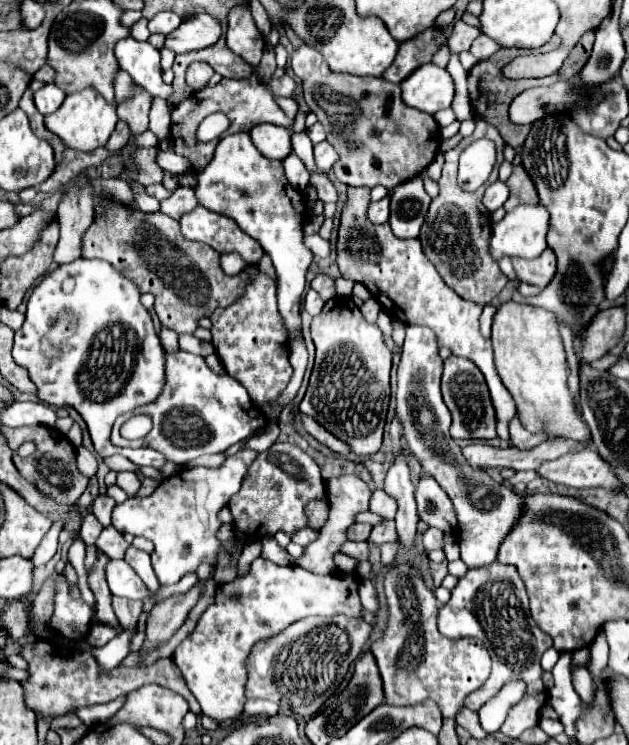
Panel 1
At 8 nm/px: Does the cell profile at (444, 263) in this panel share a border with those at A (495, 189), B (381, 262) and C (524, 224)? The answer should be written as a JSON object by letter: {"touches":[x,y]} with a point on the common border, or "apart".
{"A":{"touches":[484,193]},"B":{"touches":[442,278]},"C":{"touches":[487,247]}}

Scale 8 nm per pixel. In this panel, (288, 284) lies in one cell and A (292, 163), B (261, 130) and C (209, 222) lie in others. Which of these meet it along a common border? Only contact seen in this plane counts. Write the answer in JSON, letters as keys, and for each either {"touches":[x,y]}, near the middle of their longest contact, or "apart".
{"A":{"touches":[285,173]},"B":{"touches":[260,151]},"C":{"touches":[236,224]}}

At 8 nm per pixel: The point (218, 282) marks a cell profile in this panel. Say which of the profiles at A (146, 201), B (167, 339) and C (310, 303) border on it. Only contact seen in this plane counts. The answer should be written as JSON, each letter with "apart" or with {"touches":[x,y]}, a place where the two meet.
{"A":{"touches":[146,211]},"B":{"touches":[170,329]},"C":"apart"}

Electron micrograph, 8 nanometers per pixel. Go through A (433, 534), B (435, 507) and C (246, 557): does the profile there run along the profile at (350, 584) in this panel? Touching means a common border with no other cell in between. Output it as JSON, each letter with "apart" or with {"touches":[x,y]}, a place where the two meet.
{"A":"apart","B":"apart","C":{"touches":[249,568]}}

